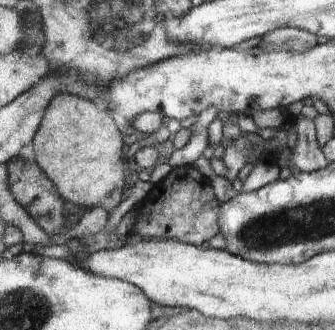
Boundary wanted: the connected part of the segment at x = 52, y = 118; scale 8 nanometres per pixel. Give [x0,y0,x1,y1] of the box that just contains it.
[34,92,124,211]

